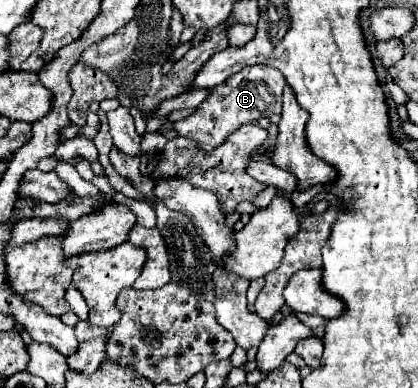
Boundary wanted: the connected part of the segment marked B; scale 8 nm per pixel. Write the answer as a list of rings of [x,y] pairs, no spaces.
[[[251,65],[251,67],[241,69],[239,73],[231,75],[225,83],[213,87],[209,91],[207,99],[189,117],[173,123],[173,129],[181,137],[197,141],[197,145],[203,153],[213,151],[241,125],[259,121],[261,117],[279,115],[283,87],[285,87],[285,77],[279,73],[279,69],[271,69],[271,65],[269,67],[267,65]]]

